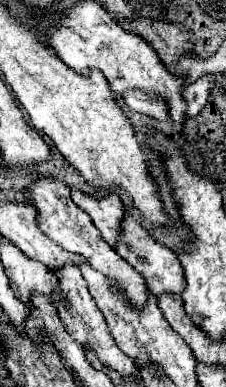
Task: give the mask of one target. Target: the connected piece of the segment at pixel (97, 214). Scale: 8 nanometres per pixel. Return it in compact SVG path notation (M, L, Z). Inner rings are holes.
M77 189L71 191L71 197L73 197L73 203L93 219L93 223L101 231L101 237L105 239L105 243L113 245L113 249L115 249L117 237L123 227L123 217L125 217L121 199L117 195L109 195L105 199L95 199Z

